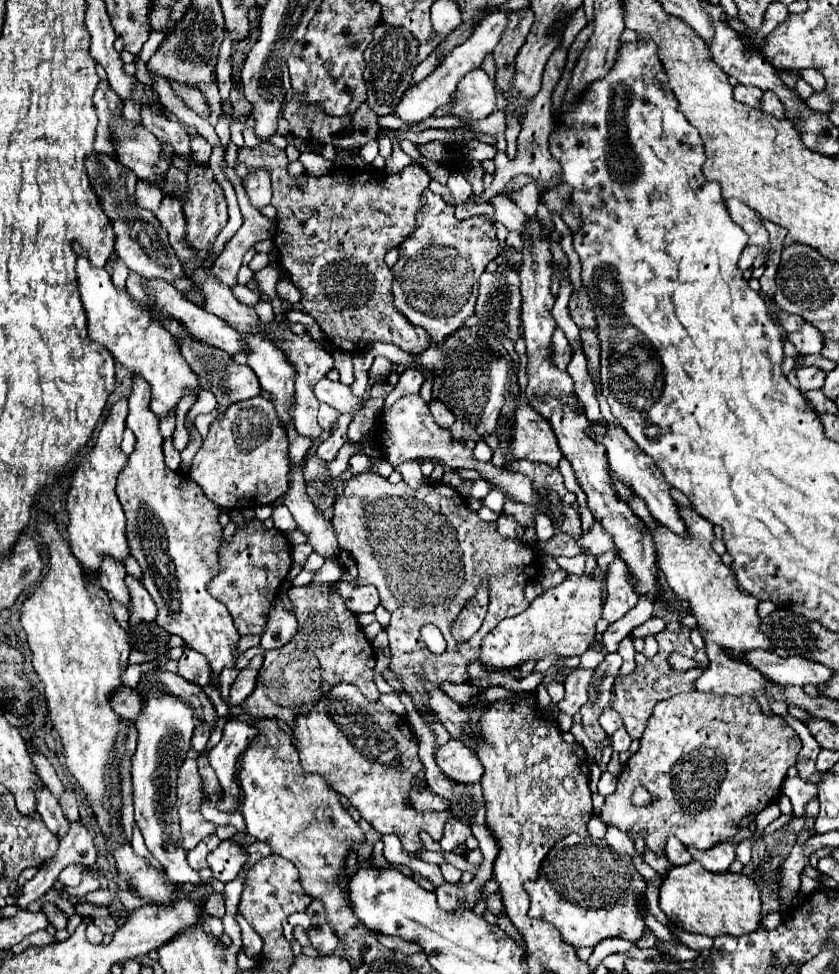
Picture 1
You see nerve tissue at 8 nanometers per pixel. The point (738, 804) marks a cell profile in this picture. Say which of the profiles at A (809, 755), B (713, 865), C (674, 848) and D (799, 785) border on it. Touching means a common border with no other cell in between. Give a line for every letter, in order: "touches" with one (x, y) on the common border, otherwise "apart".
A: touches (797, 735)
B: touches (709, 848)
C: touches (677, 839)
D: touches (782, 785)

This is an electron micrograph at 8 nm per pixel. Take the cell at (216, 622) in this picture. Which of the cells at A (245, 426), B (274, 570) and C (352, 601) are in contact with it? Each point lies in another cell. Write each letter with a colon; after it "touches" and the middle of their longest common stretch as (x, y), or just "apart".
A: touches (202, 490)
B: touches (215, 597)
C: apart

